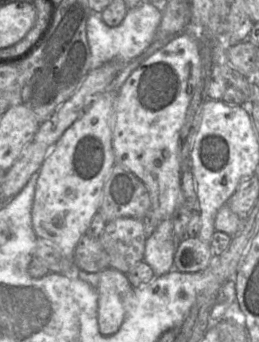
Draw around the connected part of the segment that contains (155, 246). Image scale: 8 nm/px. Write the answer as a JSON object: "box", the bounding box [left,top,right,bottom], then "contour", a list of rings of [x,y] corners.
{"box":[144,219,175,277],"contour":[[[170,219],[164,220],[146,239],[144,261],[156,277],[161,276],[174,269],[175,252],[173,223]]]}

